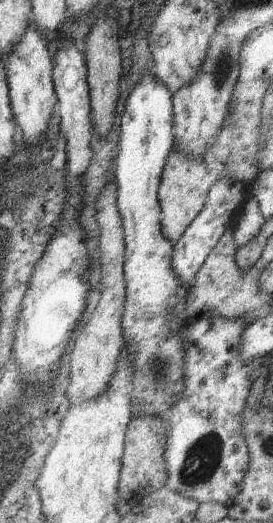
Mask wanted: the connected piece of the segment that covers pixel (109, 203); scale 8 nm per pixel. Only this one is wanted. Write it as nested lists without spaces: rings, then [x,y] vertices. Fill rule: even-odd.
[[[109,174],[110,181],[105,195],[101,195],[101,207],[97,215],[101,226],[100,246],[103,251],[99,263],[102,271],[102,296],[99,303],[85,324],[81,333],[76,337],[71,353],[71,385],[68,389],[68,396],[72,405],[83,405],[83,403],[94,400],[103,395],[120,366],[122,351],[125,349],[123,317],[125,302],[128,291],[126,290],[126,277],[124,274],[124,261],[126,252],[124,219],[118,207],[118,184],[115,181],[115,174]]]

